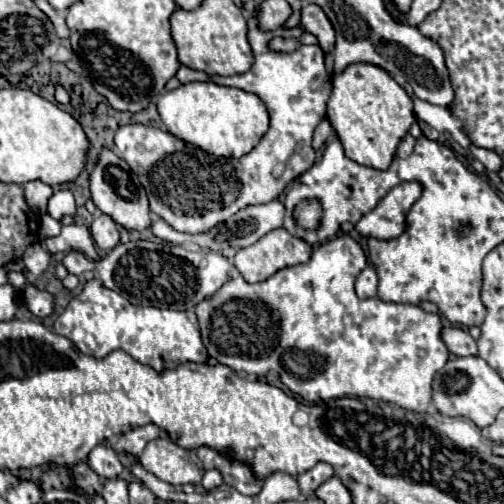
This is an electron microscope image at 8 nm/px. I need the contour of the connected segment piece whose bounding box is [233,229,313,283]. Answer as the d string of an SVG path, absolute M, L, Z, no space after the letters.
M275 229L251 247L239 249L233 263L247 283L259 283L285 267L307 263L311 251L305 241L289 235L285 229Z

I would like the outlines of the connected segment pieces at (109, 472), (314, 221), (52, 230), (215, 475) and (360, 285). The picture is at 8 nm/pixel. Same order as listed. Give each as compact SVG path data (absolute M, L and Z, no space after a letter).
M99 443L89 453L89 467L103 479L115 479L123 471L119 455L115 453L115 449L111 449L109 443Z
M303 201L299 207L295 207L295 223L307 231L313 231L313 229L319 229L319 223L321 223L321 217L323 217L323 209L321 205L315 201Z
M41 215L41 225L39 225L39 235L41 237L55 237L61 231L61 223L53 219L51 215Z
M217 469L205 471L205 475L203 475L203 479L201 479L201 487L205 487L207 491L211 491L211 489L219 487L221 483L223 483L223 479L221 479L221 473L219 473Z
M371 265L365 267L365 269L359 273L359 277L357 277L357 281L355 281L355 291L357 291L357 295L359 295L361 299L377 297L377 273L375 273L375 269L373 269Z

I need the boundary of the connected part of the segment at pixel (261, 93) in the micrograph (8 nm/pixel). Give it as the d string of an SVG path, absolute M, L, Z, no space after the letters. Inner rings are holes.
M253 9L247 19L247 39L255 59L251 69L241 75L211 77L217 85L239 87L255 93L267 107L269 129L247 155L239 159L221 159L177 139L169 131L147 125L123 125L115 133L117 153L127 161L145 187L151 213L165 219L177 231L201 233L247 205L277 199L295 177L305 173L315 163L315 149L311 147L313 129L325 117L327 99L331 95L331 75L325 69L323 51L319 45L301 45L293 53L273 53L267 49L267 41L277 35L301 37L301 33L303 31L299 27L261 31L257 9ZM219 193L225 193L221 203L215 201L215 195Z

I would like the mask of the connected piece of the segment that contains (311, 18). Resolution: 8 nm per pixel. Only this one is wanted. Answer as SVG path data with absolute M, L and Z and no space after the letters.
M305 5L301 11L301 27L319 39L319 45L325 53L331 53L335 47L335 31L323 9L317 5Z

